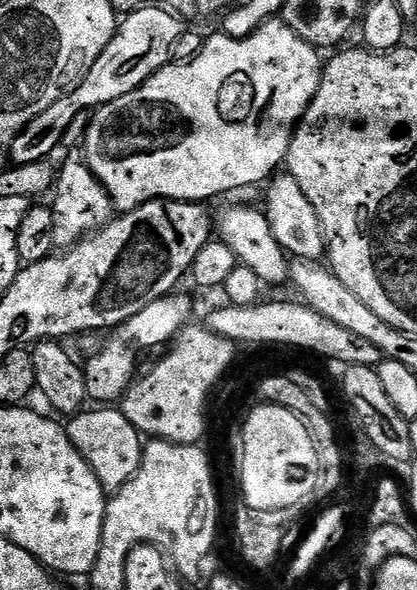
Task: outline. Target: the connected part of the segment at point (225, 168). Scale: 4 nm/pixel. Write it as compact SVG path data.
M271 18L248 38L232 38L225 34L217 34L205 41L200 50L185 62L171 62L162 68L152 78L144 81L139 88L132 90L132 94L124 94L124 98L116 98L116 102L108 102L103 108L97 109L91 115L90 125L86 131L86 139L80 148L84 153L86 165L96 174L96 178L104 186L110 196L115 209L119 213L131 212L141 204L150 200L193 200L195 202L210 202L213 196L222 196L225 192L234 192L237 188L250 188L253 184L269 181L283 167L286 151L290 148L290 139L294 136L294 129L302 118L302 113L308 110L312 98L322 81L324 60L319 49L314 45L304 42L288 27L281 18Z

